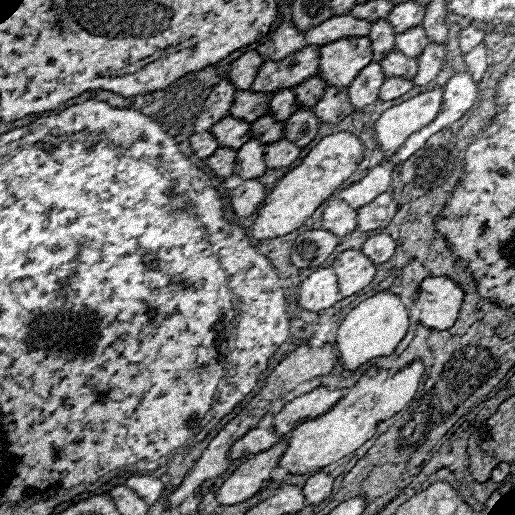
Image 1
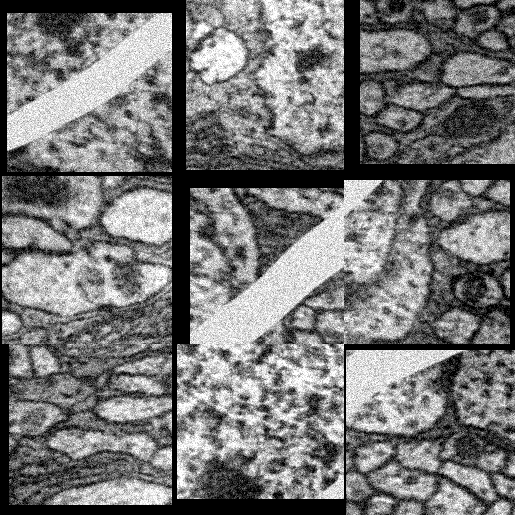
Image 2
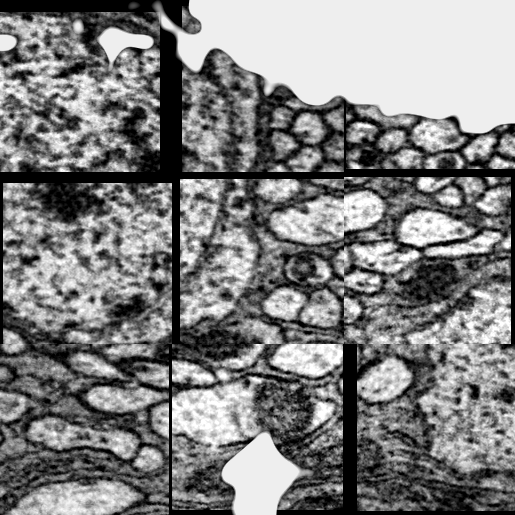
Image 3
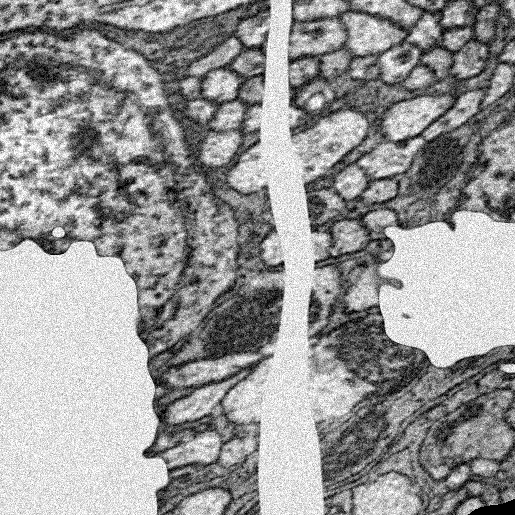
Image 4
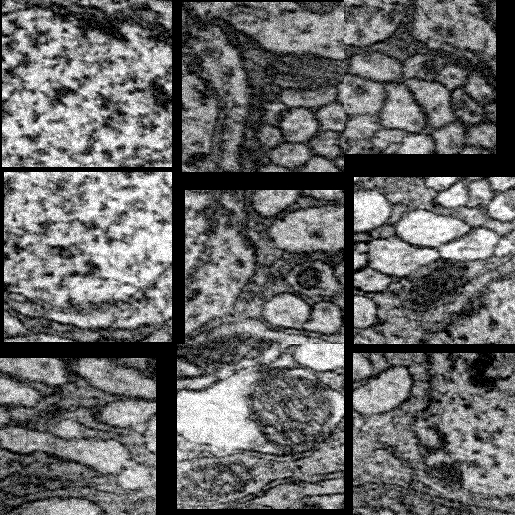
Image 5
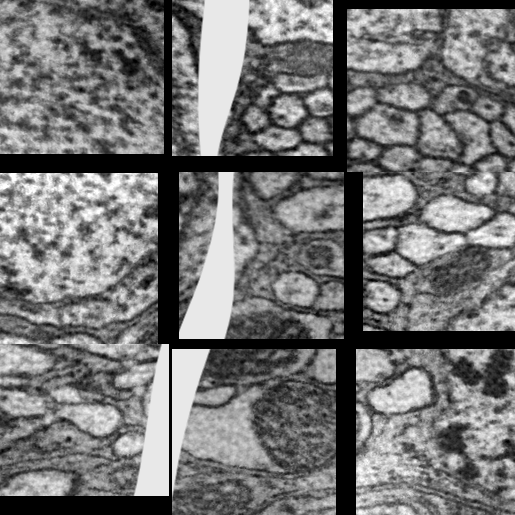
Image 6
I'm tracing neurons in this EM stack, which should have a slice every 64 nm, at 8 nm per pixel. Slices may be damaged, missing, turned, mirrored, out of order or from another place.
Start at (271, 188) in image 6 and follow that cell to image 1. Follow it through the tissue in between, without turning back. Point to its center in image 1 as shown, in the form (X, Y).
(245, 196)

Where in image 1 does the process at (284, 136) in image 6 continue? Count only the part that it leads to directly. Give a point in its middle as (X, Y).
(251, 157)

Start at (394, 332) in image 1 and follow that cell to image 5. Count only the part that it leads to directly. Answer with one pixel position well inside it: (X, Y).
(330, 349)

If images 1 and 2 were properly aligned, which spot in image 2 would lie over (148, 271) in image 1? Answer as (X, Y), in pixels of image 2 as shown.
(322, 481)

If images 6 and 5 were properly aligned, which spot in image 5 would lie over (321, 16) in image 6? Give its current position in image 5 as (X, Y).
(329, 31)

